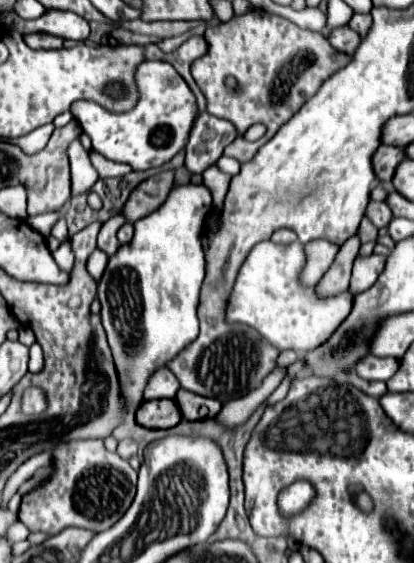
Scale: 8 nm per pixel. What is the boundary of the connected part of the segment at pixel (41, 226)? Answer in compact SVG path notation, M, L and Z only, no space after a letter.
M60 209L60 211L50 211L50 213L40 213L40 215L28 217L26 223L28 223L34 231L38 231L40 235L48 237L48 235L50 235L50 229L54 227L54 223L56 223L62 215L64 215L64 209Z

